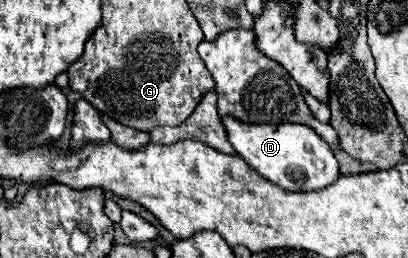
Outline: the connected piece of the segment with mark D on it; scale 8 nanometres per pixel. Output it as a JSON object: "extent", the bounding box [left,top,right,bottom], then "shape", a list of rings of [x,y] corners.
{"extent":[222,116,340,192],"shape":[[[230,116],[222,118],[228,140],[234,146],[234,150],[252,166],[258,174],[262,174],[272,184],[290,190],[290,192],[310,192],[310,190],[322,190],[336,182],[340,176],[338,160],[334,158],[332,148],[328,142],[312,128],[304,124],[244,124]]]}

